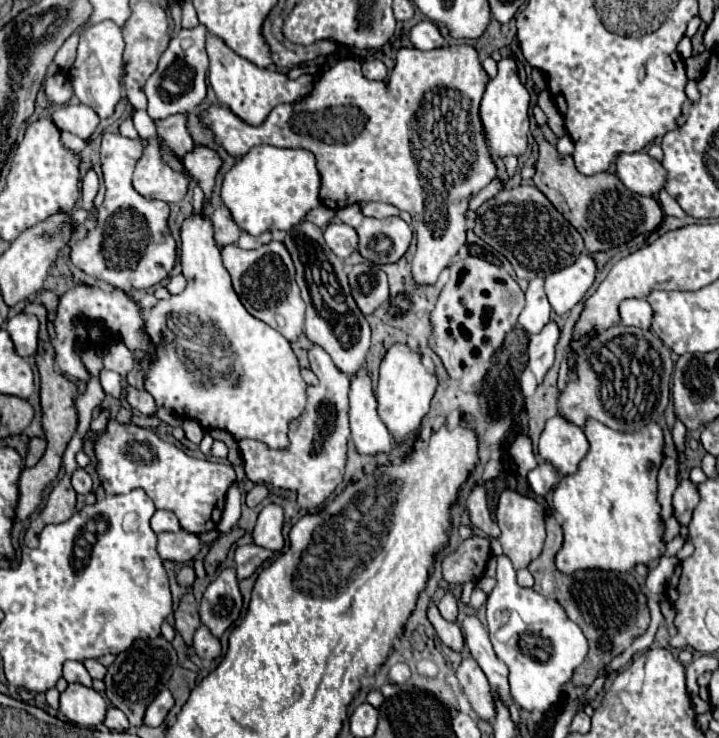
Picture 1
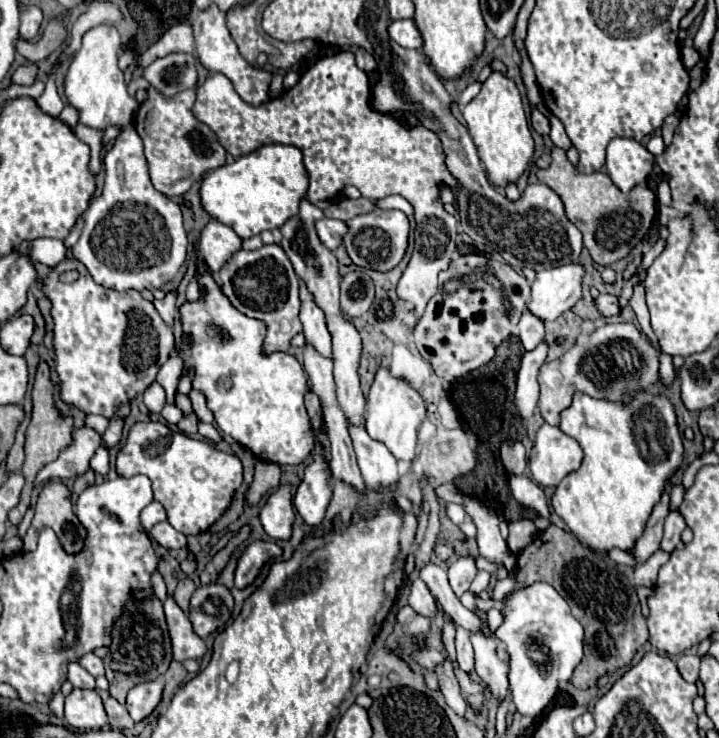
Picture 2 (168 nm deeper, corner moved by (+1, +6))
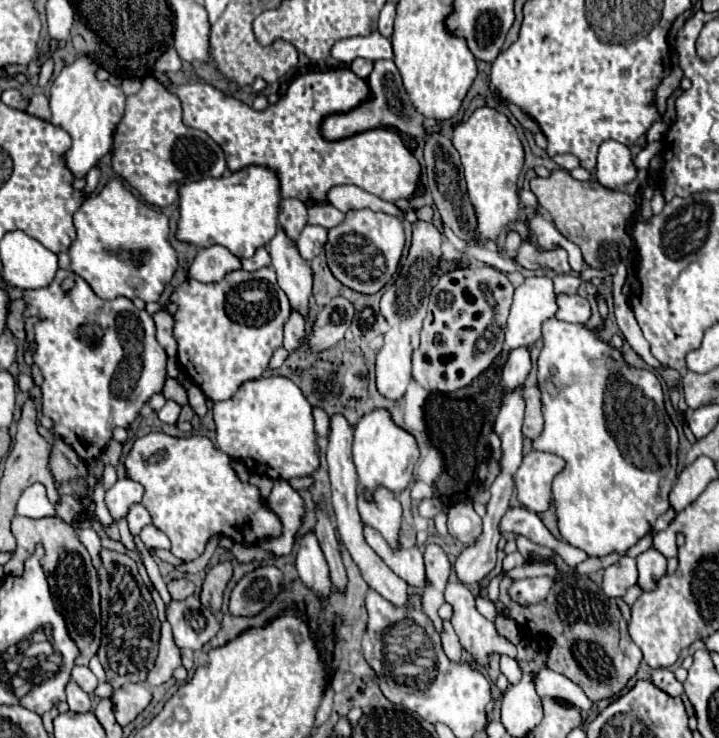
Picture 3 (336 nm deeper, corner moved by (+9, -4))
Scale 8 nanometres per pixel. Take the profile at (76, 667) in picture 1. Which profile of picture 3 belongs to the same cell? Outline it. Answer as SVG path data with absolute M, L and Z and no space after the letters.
M70 680L66 686L66 696L68 696L68 706L72 712L90 712L90 696L74 682Z

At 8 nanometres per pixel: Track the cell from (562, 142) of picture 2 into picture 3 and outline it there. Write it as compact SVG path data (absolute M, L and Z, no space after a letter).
M556 154L556 156L552 156L552 160L564 170L572 170L578 166L578 158L572 154Z

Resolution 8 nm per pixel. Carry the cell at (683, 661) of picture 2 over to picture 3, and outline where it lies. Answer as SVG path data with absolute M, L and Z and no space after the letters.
M656 668L652 678L650 678L658 688L668 692L670 696L680 696L684 692L684 686L680 680L676 680L674 672L670 668Z

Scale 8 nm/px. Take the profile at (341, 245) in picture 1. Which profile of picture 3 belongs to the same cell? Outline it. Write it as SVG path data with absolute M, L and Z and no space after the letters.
M306 226L298 238L298 250L300 250L300 256L304 260L312 260L316 258L322 250L324 250L324 244L328 240L328 230L326 228L320 228L320 226Z

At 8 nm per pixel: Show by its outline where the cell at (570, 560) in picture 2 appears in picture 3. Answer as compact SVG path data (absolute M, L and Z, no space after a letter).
M560 570L552 580L554 584L540 604L516 604L508 596L512 578L504 576L500 582L500 600L510 610L510 618L522 628L522 634L548 638L550 644L554 640L548 652L548 668L578 684L592 702L616 696L642 662L642 652L630 638L616 600L604 596L602 588L592 578L572 570Z

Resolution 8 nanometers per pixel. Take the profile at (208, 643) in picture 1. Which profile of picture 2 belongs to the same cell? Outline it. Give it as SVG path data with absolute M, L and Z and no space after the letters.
M168 594L164 600L164 612L168 620L168 632L172 640L172 656L178 662L184 662L186 658L202 658L206 654L206 644L200 636L194 634L192 624L188 622L188 616L180 610L174 596Z

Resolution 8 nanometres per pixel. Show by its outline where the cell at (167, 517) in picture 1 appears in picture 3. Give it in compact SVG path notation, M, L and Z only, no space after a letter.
M134 504L134 506L130 508L126 520L128 520L128 526L130 526L130 532L132 532L132 534L138 534L144 526L152 524L152 518L150 518L148 510L146 510L142 504Z

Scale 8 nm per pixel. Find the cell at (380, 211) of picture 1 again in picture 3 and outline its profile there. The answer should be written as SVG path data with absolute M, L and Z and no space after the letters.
M330 202L308 206L308 224L318 224L318 226L324 226L326 230L334 228L336 224L342 224L344 216L346 214L334 208Z

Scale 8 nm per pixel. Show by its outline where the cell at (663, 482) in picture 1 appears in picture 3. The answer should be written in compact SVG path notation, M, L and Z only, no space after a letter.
M620 556L620 560L604 570L604 584L602 590L612 596L624 596L630 586L636 584L638 568L636 568L636 558L632 556Z

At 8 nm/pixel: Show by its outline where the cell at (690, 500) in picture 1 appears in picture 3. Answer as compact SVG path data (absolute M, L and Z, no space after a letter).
M654 546L648 548L646 552L642 552L638 558L638 584L642 590L652 590L656 586L656 582L660 580L660 576L666 572L666 556L660 554Z

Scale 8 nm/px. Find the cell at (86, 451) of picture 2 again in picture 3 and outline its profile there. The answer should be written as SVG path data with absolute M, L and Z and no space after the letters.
M32 484L20 496L16 514L28 518L44 518L44 516L54 516L56 512L50 500L46 498L46 488L42 484Z

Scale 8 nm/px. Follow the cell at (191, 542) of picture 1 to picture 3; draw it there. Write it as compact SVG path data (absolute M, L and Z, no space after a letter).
M146 526L146 528L142 528L142 532L140 532L140 540L144 542L144 546L148 548L148 550L158 550L158 548L166 548L166 550L170 550L170 540L168 540L168 536L164 534L164 532L160 532L156 526Z

